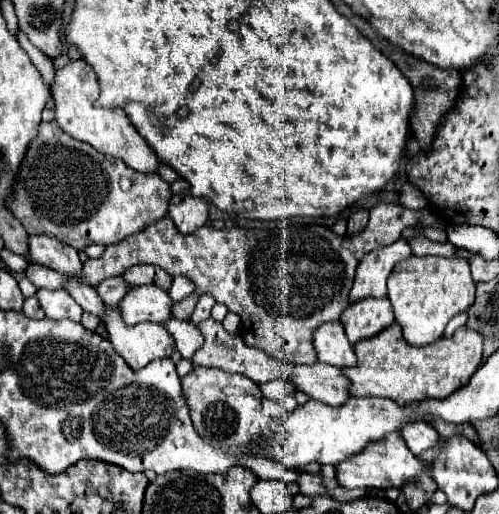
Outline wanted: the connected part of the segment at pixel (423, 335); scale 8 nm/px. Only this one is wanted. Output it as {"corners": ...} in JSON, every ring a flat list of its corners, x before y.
{"corners":[[411,256,399,262,389,276,389,294,395,322,403,328,403,336,409,344,423,346,443,336,445,326,453,316,465,312,475,300,475,282,469,272,469,264,463,258,441,256]]}

